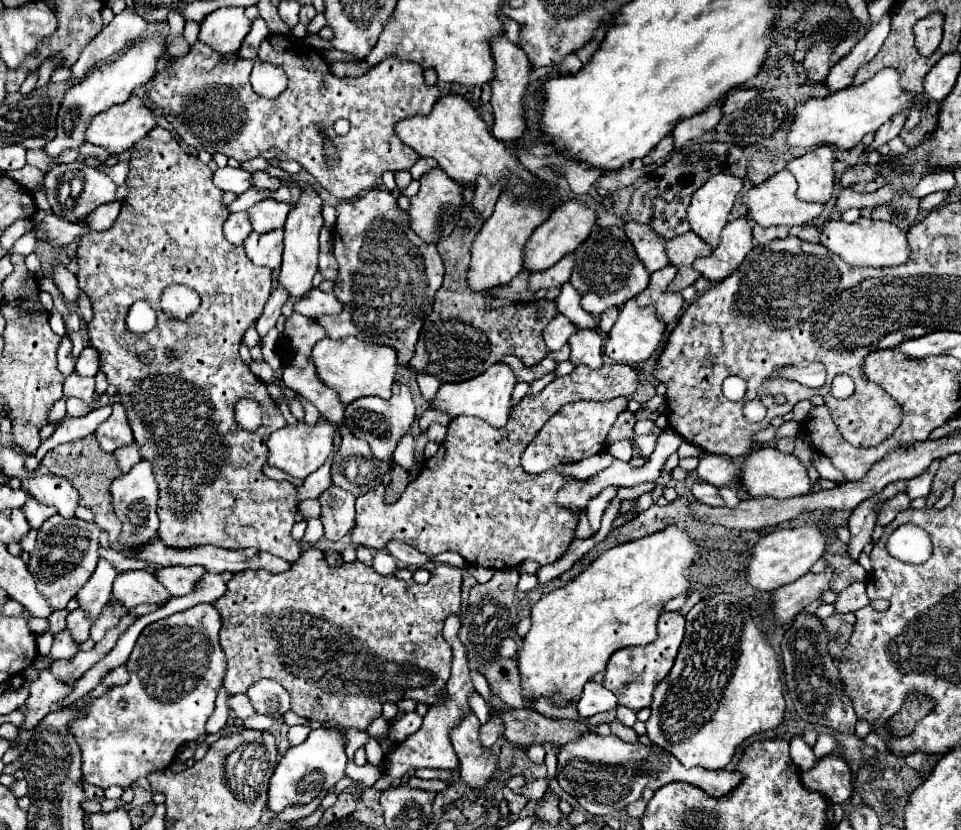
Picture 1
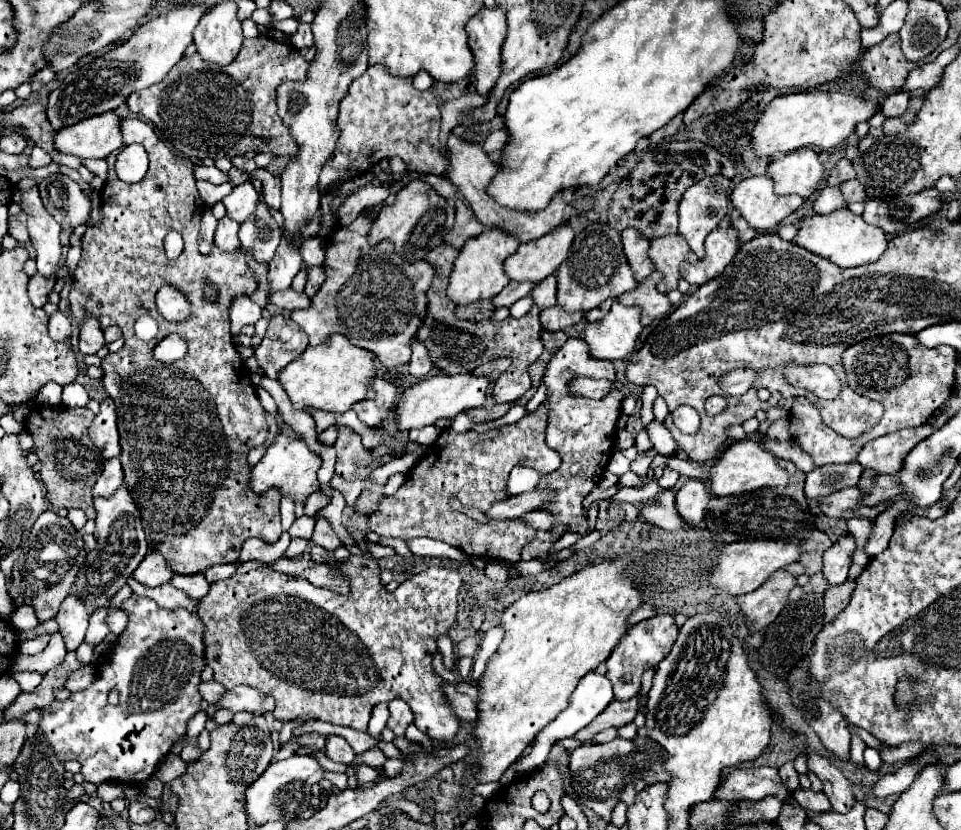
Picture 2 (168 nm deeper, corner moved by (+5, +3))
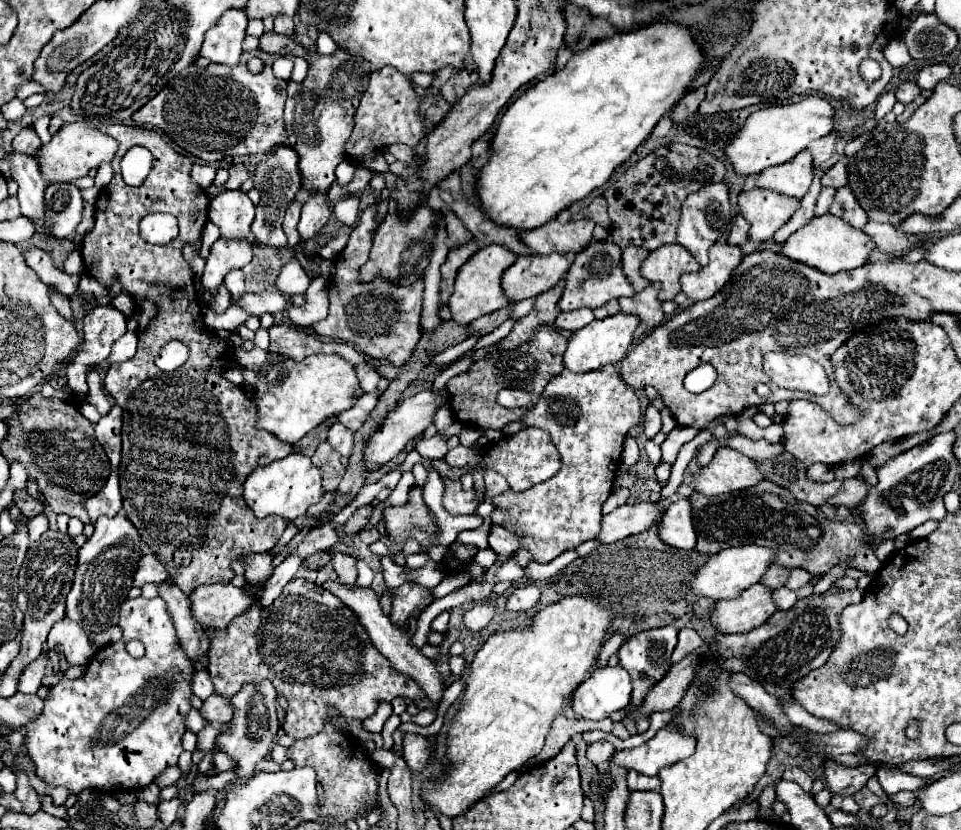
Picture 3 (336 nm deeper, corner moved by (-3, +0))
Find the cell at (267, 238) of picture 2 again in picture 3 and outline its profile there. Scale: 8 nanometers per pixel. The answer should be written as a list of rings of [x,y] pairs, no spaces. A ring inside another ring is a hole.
[[[286,144],[278,146],[268,158],[260,160],[254,166],[252,180],[254,180],[254,188],[260,192],[260,204],[256,206],[256,218],[252,222],[252,232],[256,240],[260,242],[260,246],[282,248],[286,244],[286,234],[282,230],[284,212],[290,206],[290,202],[296,198],[298,190],[302,188],[302,176],[298,170],[298,154]]]

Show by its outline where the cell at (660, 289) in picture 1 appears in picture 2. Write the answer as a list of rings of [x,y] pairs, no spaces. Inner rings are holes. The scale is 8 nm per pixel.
[[[654,271],[650,277],[646,277],[634,291],[620,295],[618,301],[622,305],[638,305],[642,307],[642,317],[646,323],[664,319],[670,311],[672,311],[672,303],[668,301],[668,297],[664,293],[660,293],[656,289],[656,283],[662,279],[664,275],[660,271]]]

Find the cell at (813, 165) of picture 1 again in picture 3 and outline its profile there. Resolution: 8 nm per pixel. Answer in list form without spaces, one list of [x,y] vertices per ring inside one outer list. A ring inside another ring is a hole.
[[[802,150],[802,154],[796,154],[790,162],[762,170],[756,178],[756,186],[802,198],[810,188],[812,176],[812,154],[808,150]]]

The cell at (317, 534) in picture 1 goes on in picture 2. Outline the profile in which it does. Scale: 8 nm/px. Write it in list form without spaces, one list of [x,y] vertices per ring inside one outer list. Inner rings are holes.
[[[296,537],[296,539],[292,539],[292,543],[290,543],[288,551],[286,551],[286,557],[298,557],[298,555],[302,555],[306,549],[308,549],[308,539]]]

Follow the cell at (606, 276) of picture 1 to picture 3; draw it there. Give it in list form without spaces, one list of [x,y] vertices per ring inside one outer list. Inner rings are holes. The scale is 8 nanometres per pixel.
[[[592,240],[588,248],[584,248],[572,262],[568,274],[566,274],[566,288],[562,292],[562,298],[558,302],[562,312],[570,312],[582,306],[598,308],[606,304],[612,298],[622,296],[634,296],[634,290],[626,276],[622,274],[622,250],[614,242],[598,242]]]

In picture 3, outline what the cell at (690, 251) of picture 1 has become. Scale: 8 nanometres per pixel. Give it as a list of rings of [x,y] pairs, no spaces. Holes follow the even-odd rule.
[[[678,244],[662,246],[648,254],[648,258],[642,262],[640,272],[642,278],[648,282],[660,282],[662,290],[658,294],[660,302],[672,300],[680,292],[680,276],[684,272],[698,272],[700,266],[694,260],[690,252],[686,252]]]

